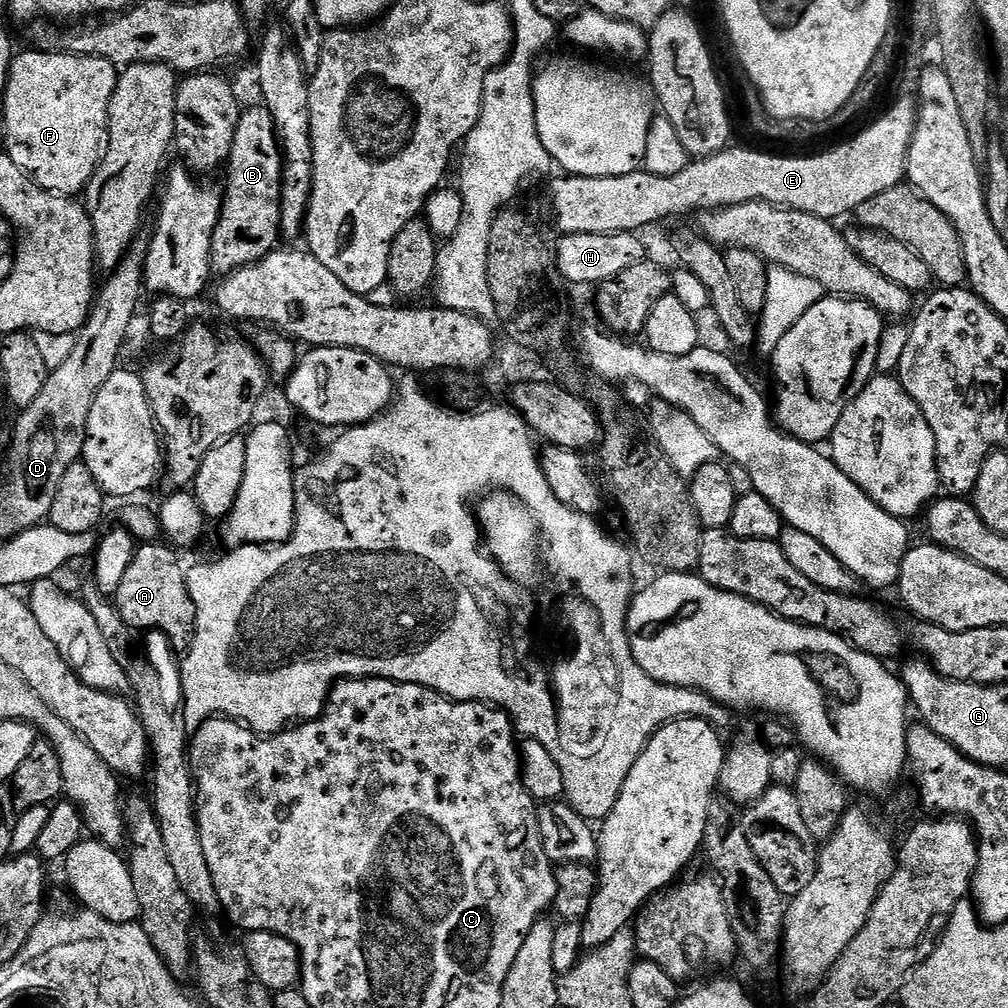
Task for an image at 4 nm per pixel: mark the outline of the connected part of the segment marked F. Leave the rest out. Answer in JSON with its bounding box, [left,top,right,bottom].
[2,51,118,197]

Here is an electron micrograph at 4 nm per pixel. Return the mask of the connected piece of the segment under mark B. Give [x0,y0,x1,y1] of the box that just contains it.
[212,107,282,274]

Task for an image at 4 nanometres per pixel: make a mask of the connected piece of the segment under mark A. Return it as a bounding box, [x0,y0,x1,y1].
[114,542,196,650]

